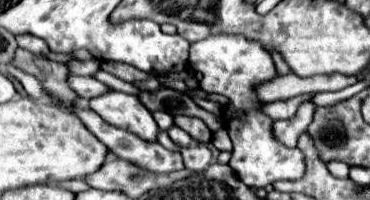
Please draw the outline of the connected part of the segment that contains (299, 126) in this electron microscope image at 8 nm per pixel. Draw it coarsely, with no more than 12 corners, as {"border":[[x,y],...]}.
{"border":[[303,102],[293,118],[273,122],[273,134],[293,148],[311,122],[313,106]]}

